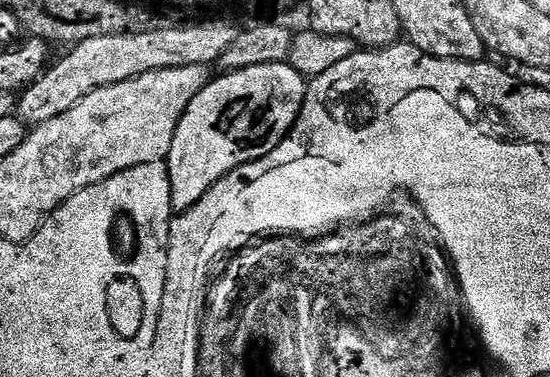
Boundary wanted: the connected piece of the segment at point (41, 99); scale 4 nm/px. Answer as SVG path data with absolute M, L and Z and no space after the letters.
M210 19L207 23L190 23L187 27L167 25L148 33L88 37L75 42L75 47L59 63L53 62L35 83L21 92L16 103L16 114L27 125L47 123L52 121L52 117L60 117L60 113L68 113L68 109L88 97L88 93L101 87L116 85L156 69L184 65L210 67L217 64L224 53L228 53L238 33L237 26L233 27L222 19Z

